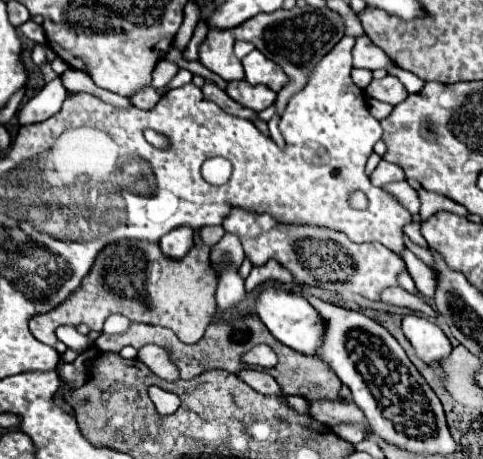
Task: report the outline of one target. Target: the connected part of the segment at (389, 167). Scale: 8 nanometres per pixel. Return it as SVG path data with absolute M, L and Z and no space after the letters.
M380 160L376 170L370 174L370 180L374 186L386 186L390 182L400 182L400 180L404 180L404 170L398 164Z

